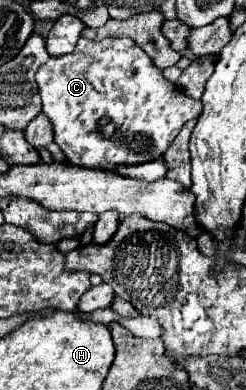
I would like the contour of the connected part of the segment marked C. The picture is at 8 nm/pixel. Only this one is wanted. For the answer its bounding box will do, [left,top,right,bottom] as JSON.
[35,38,201,170]

